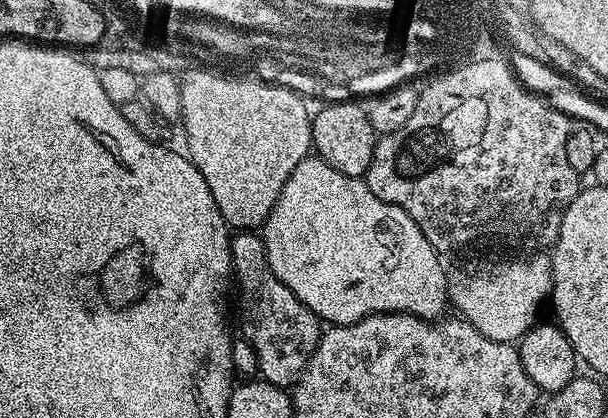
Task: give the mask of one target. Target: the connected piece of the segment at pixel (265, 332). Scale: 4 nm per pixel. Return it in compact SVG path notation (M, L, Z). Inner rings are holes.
M242 230L230 238L230 266L233 279L238 280L242 297L238 304L242 307L241 339L247 340L256 350L256 362L261 379L278 388L289 389L298 383L302 371L308 366L316 350L318 340L324 331L318 316L272 274L268 266L268 254L264 250L261 235L250 230Z

